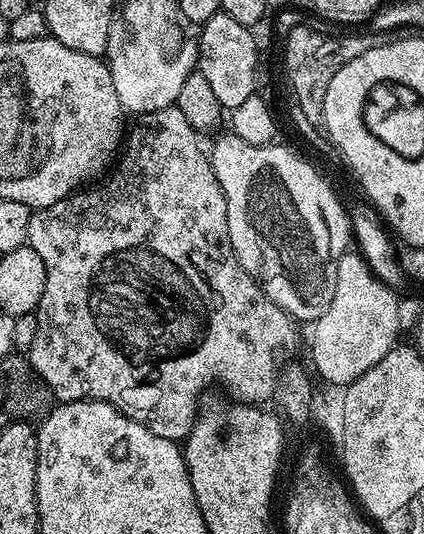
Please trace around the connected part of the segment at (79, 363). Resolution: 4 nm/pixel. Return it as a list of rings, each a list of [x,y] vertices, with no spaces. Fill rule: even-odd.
[[[177,105],[161,108],[159,111],[151,111],[148,114],[138,115],[134,119],[136,121],[130,123],[129,129],[125,134],[125,141],[121,146],[121,153],[117,158],[117,165],[110,171],[111,179],[108,182],[100,181],[100,186],[92,185],[90,188],[80,189],[78,192],[70,194],[68,198],[57,200],[57,204],[49,204],[45,208],[35,210],[29,220],[28,236],[26,245],[33,248],[33,252],[37,252],[37,256],[41,256],[41,264],[45,264],[45,292],[39,301],[39,307],[34,310],[37,318],[37,336],[33,342],[33,346],[29,353],[33,368],[37,368],[37,372],[41,376],[41,380],[45,380],[45,384],[49,384],[49,388],[53,388],[56,399],[60,403],[65,402],[107,402],[111,406],[116,406],[118,410],[122,410],[125,416],[129,416],[133,420],[137,420],[145,428],[149,428],[149,432],[153,432],[157,436],[165,436],[165,440],[170,442],[179,442],[186,439],[187,434],[193,428],[195,423],[195,415],[201,406],[201,397],[199,393],[216,378],[217,381],[223,382],[223,386],[228,390],[230,397],[236,402],[244,404],[263,404],[268,397],[274,395],[275,389],[280,376],[281,366],[275,363],[275,357],[279,354],[279,349],[291,350],[299,342],[299,330],[296,319],[290,318],[281,308],[277,308],[277,304],[273,304],[273,300],[269,300],[269,296],[265,296],[262,286],[256,279],[251,278],[245,272],[245,268],[241,268],[241,264],[237,260],[235,250],[231,246],[231,237],[229,236],[229,220],[227,219],[227,201],[225,200],[225,192],[221,192],[221,184],[217,180],[217,176],[211,167],[211,160],[205,146],[199,143],[201,138],[200,131],[194,130],[189,124],[189,120],[185,120],[185,112],[181,112],[181,108]]]

